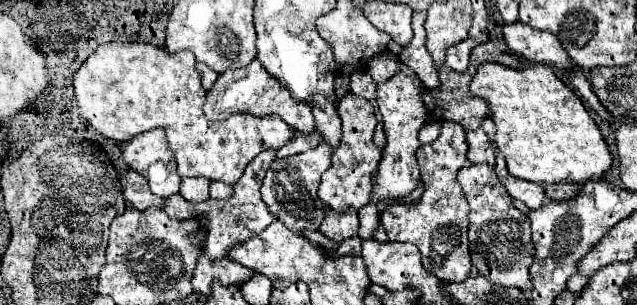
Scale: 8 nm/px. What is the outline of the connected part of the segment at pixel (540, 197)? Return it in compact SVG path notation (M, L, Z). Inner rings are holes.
M503 173L499 179L507 187L507 191L513 199L519 199L519 201L527 203L531 209L539 209L539 205L543 205L545 193L543 193L543 187L539 183L529 183L529 181L517 179L509 173Z

